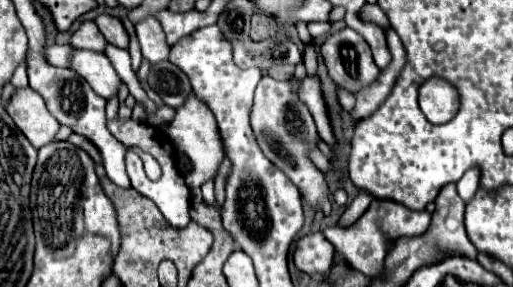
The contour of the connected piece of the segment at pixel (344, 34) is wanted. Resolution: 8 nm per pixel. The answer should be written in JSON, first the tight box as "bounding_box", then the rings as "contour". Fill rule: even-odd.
{"bounding_box":[320,27,380,93],"contour":[[[350,27],[332,33],[320,47],[320,53],[334,83],[352,93],[370,85],[380,73],[368,43]]]}

